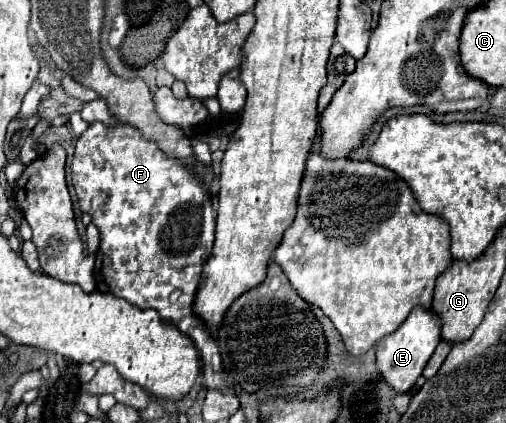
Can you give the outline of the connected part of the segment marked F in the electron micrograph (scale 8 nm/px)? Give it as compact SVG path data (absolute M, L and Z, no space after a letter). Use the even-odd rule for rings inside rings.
M92 122L76 142L76 152L72 160L72 186L76 190L80 210L88 212L92 216L92 222L100 230L100 248L96 252L94 268L96 290L124 298L132 306L142 310L152 308L160 314L162 320L176 324L178 330L188 334L202 352L206 386L224 388L218 344L206 324L194 312L194 298L200 284L202 268L214 244L216 212L212 208L212 196L216 196L220 186L218 182L214 182L214 174L202 162L196 162L194 168L200 172L198 178L206 182L206 188L200 186L200 180L190 172L188 166L184 168L184 164L180 164L178 160L164 156L162 150L158 150L156 142L142 138L134 126L106 126L104 122ZM174 274L176 286L170 280Z

